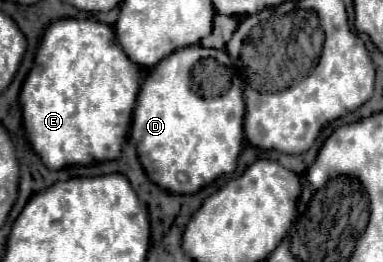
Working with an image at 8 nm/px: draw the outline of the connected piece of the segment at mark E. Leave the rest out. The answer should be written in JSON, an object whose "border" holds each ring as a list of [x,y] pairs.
{"border":[[[63,18],[45,30],[33,68],[19,94],[25,134],[47,168],[61,170],[71,164],[91,164],[119,158],[130,130],[135,98],[145,78],[140,67],[123,54],[121,46],[115,42],[113,28],[103,22]]]}

